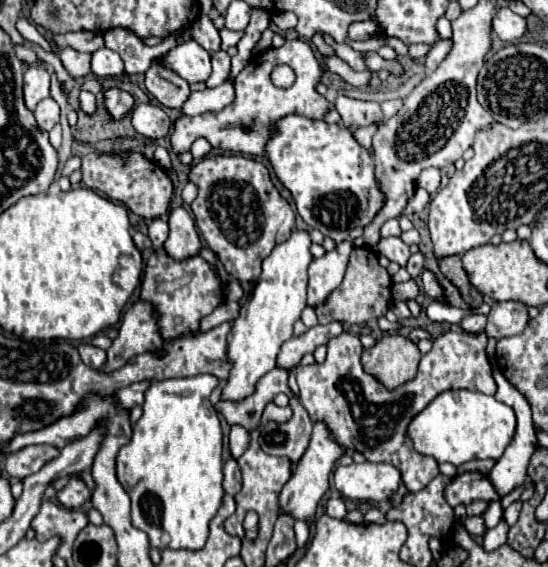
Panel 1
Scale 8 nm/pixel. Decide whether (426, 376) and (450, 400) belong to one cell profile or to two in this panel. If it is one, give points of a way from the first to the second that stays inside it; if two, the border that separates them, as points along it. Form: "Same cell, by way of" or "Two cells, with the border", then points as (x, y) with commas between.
Two cells, with the border (409, 436), (409, 423), (435, 397), (438, 397), (445, 391), (468, 389), (469, 391), (478, 391), (485, 395), (495, 396)

